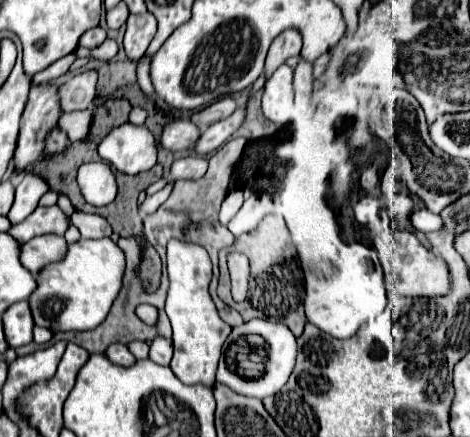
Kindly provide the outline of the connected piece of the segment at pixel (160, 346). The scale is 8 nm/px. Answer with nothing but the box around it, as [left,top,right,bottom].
[149,336,173,366]

